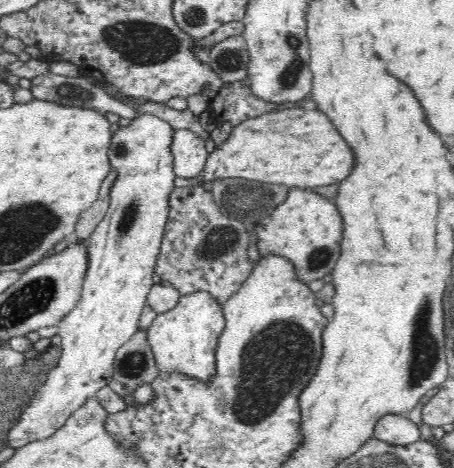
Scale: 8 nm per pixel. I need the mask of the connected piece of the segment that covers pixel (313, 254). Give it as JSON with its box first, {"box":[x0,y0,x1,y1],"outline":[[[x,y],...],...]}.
{"box":[254,188,341,283],"outline":[[[291,188],[286,200],[277,204],[258,221],[256,232],[254,232],[256,234],[254,244],[256,244],[260,259],[266,258],[266,256],[279,256],[281,259],[286,259],[292,265],[293,277],[301,283],[308,283],[319,278],[327,279],[340,254],[341,232],[340,215],[331,200],[322,198],[319,194],[310,192],[309,189]]]}

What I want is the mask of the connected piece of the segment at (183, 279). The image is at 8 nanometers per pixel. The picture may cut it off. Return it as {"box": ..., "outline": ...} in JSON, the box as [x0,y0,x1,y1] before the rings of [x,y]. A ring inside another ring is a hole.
{"box":[155,186,253,304],"outline":[[[202,186],[174,187],[167,215],[161,249],[155,262],[156,274],[171,282],[180,293],[204,289],[222,304],[242,286],[253,270],[248,256],[252,240],[249,226],[222,212],[214,197]]]}

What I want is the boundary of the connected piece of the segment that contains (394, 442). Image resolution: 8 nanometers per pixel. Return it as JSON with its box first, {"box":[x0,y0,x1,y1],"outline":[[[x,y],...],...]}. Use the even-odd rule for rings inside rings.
{"box":[373,414,421,447],"outline":[[[387,414],[377,421],[373,432],[376,441],[397,447],[413,444],[421,438],[419,428],[403,414]]]}

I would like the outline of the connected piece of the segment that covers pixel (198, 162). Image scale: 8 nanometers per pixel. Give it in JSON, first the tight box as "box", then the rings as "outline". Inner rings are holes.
{"box":[171,128,208,177],"outline":[[[189,128],[174,131],[171,149],[175,175],[181,177],[195,175],[208,156],[205,140]]]}

